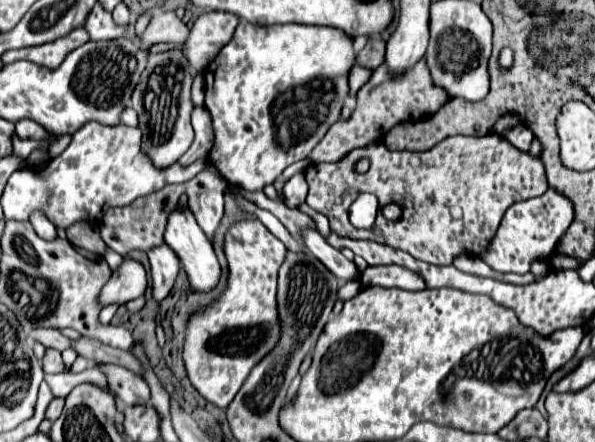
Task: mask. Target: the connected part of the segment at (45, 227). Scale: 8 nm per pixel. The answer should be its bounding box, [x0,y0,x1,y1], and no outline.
[30,212,56,240]

